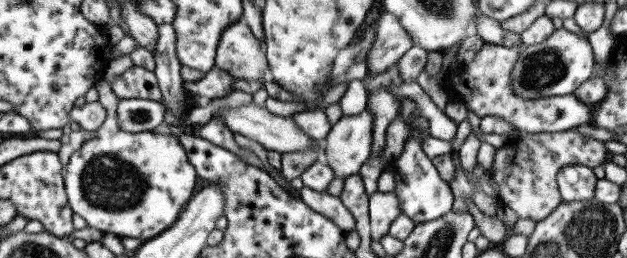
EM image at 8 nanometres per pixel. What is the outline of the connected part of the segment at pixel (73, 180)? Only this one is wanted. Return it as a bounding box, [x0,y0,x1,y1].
[63,78,196,240]

